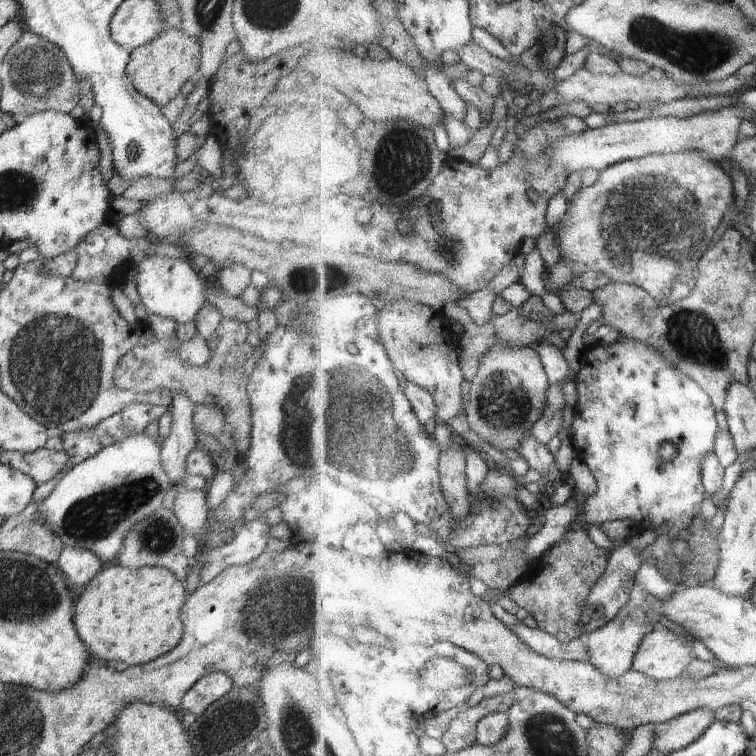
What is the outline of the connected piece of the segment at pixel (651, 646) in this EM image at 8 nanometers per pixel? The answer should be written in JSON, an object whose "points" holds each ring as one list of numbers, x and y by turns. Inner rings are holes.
{"points":[[659,625,645,638,633,668,658,681,672,681,686,675,695,659,692,650,692,639]]}

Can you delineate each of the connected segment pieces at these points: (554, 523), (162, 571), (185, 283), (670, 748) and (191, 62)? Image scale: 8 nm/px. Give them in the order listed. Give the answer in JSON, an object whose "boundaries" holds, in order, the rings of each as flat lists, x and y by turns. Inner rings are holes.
{"boundaries":[[[628,338,623,342,618,341,611,345,598,344,592,348,587,348,580,362,581,370,577,374,577,378,575,380,578,386,578,404,576,406,575,421,573,422,573,427,575,428,573,438,575,449,578,451,578,457,587,463,591,471,595,474,599,489,594,495,589,496,582,503,574,498,564,507,555,506,548,508,546,516,547,522,545,526,535,535,531,535,528,540,527,549,525,551,527,559,530,561,530,566,543,556,546,556,546,554,548,554,553,548,556,548,556,545,565,536,568,536,568,533,571,531,571,529,568,528,569,525,574,524,574,522,578,522,581,517,583,517,583,521,586,521,588,524,596,524,600,526,602,524,606,524,608,520,626,520,626,518,629,518,632,520,633,524,640,523,640,530,650,527,660,528,660,526,664,523,670,525,669,532,656,539,650,561,656,564,656,566,662,571,662,574,665,574,667,579,679,584,687,583,685,569,683,568,681,561,677,558,677,555,673,552,673,548,675,547,675,542,680,537,687,537,687,532,693,529,693,522,695,521,695,518,700,516,700,506,709,496,709,492,706,490,705,482,703,481,703,466,705,465,706,457,709,456,712,450,714,450,714,446,717,444,717,434,720,429,718,427,720,424,718,424,718,418,716,418,718,414,716,414,716,406,713,403,713,398,697,380,692,378,692,376,688,376,686,372,678,372,674,366,670,366,670,364,666,362,666,358,662,356,660,349,657,349,655,346,650,346,648,343,637,341,636,339],[666,442,674,442,674,444,678,446,678,450,680,450,680,454,678,454,678,458,676,458,674,462,666,462,666,460,660,456,662,444,666,444]],[[116,564,103,566,74,600,75,629,92,659,107,664,114,660,126,662,130,667,146,664,170,652,182,640,184,628,179,614,188,597,185,588,184,582,164,567,129,569]],[[154,255,147,257,136,270,137,292,147,314,172,319,176,324,195,320,205,300,205,279,189,259]],[[698,709,672,721,656,725,654,748,665,754,693,745,704,737,710,727,718,721,712,709]],[[166,28,160,31,157,37,129,53,126,74,132,80,135,89,162,108,181,94,180,88,199,71,200,63,200,41,188,36,181,28]]]}

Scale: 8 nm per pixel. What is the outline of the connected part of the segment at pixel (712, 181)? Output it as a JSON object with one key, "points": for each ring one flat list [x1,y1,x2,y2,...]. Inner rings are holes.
{"points":[[684,151,622,161,601,171,597,182,591,187,582,187,568,203,568,211,561,221,562,230,558,232,564,259,588,265,607,275,613,280,612,284,625,278,628,284,642,286,659,304,664,304,674,292,674,282,694,270,704,257,704,250,711,248,718,226,736,206,735,202,732,177,711,155]]}

